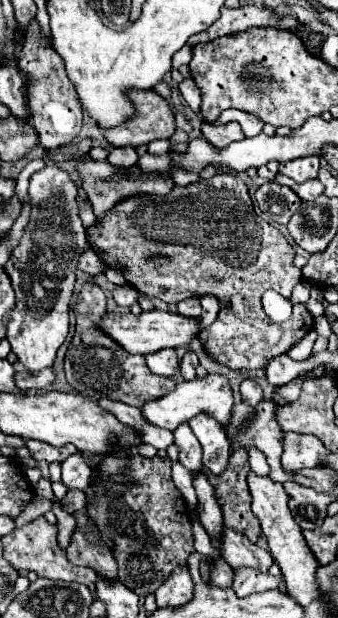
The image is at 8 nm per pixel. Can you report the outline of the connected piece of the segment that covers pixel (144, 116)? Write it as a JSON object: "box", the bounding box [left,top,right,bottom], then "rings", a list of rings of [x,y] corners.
{"box":[102,90,174,146],"rings":[[[128,90],[128,98],[134,102],[134,116],[124,124],[110,130],[102,130],[104,138],[112,146],[140,146],[154,138],[172,138],[174,116],[166,100],[154,90]]]}

